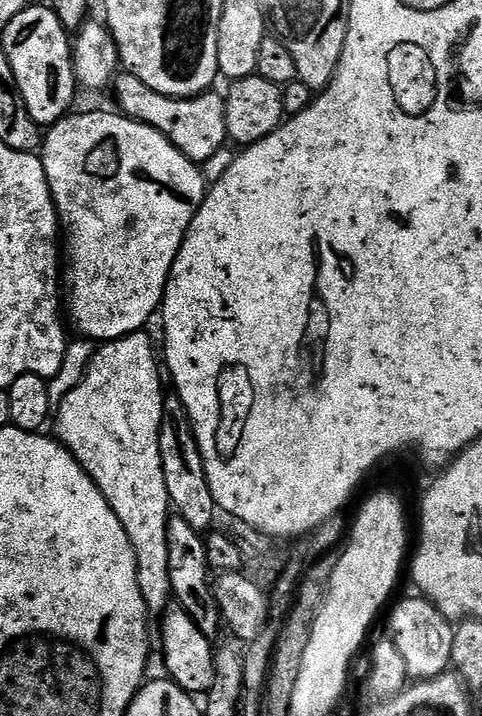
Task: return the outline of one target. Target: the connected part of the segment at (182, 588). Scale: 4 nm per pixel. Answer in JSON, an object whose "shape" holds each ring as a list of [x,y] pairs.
{"shape":[[[174,514],[167,522],[166,546],[173,599],[195,622],[202,634],[205,634],[208,640],[215,641],[220,628],[222,632],[222,617],[216,604],[210,576],[208,580],[210,569],[207,564],[203,535],[195,532],[192,526],[187,525],[180,516]]]}

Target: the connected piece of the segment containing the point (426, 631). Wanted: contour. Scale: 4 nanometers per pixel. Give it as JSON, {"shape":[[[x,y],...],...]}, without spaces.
{"shape":[[[426,599],[404,600],[392,612],[388,620],[390,639],[402,656],[405,673],[412,675],[413,681],[432,680],[435,676],[443,676],[449,671],[454,650],[454,634],[456,629],[453,621],[444,615]]]}

